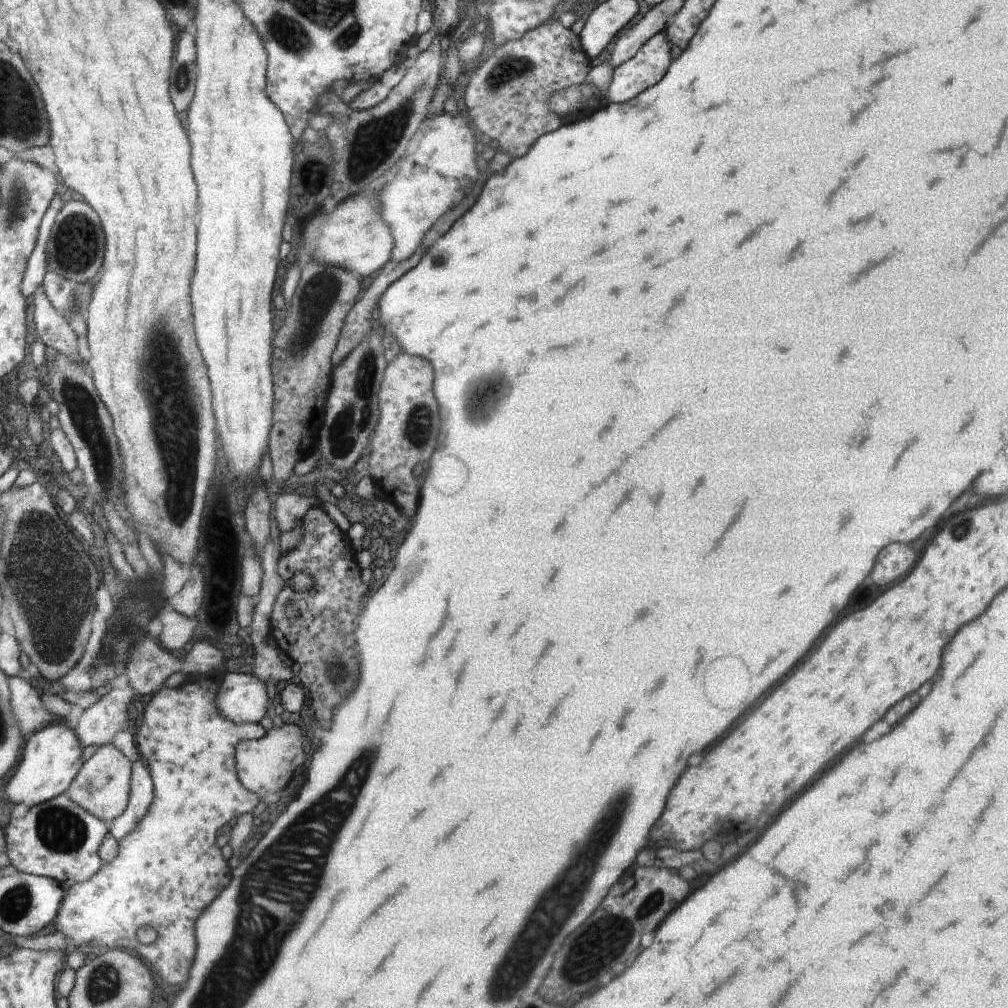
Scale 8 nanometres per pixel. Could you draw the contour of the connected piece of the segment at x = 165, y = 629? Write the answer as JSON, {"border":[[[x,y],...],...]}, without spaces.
{"border":[[[164,604],[160,610],[158,617],[162,622],[162,631],[159,634],[159,639],[162,642],[162,646],[165,648],[182,648],[188,638],[192,636],[198,620],[196,616],[194,618],[186,618],[182,616],[173,606]]]}

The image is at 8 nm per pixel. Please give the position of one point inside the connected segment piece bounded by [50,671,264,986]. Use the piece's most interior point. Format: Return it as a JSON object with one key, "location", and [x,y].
{"location":[168,869]}

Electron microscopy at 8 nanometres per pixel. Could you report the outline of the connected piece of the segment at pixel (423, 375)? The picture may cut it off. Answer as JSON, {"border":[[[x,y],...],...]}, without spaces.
{"border":[[[401,351],[398,353],[395,358],[388,363],[387,371],[383,374],[383,384],[382,390],[380,391],[380,418],[379,418],[379,427],[376,428],[375,435],[372,437],[372,442],[369,444],[369,452],[368,457],[366,457],[366,468],[368,468],[368,472],[370,472],[371,477],[374,479],[376,486],[380,488],[380,490],[387,492],[387,498],[391,502],[394,502],[398,508],[400,508],[402,513],[405,513],[407,516],[412,517],[410,520],[413,520],[413,516],[418,510],[418,486],[416,485],[416,480],[412,475],[412,469],[416,464],[420,464],[420,462],[426,462],[430,456],[432,456],[432,452],[434,452],[434,446],[436,446],[436,436],[438,436],[438,426],[440,426],[440,414],[438,414],[438,402],[436,402],[436,398],[434,398],[434,392],[432,392],[432,382],[434,382],[434,372],[432,372],[432,366],[430,366],[430,362],[428,360],[424,360],[424,358],[420,358],[420,356],[412,356],[408,354],[406,351]]]}

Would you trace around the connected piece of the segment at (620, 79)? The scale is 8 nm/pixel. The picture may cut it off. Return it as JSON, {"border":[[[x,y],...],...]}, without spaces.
{"border":[[[664,32],[647,40],[630,60],[612,69],[607,102],[623,103],[658,84],[672,64],[670,42]]]}

